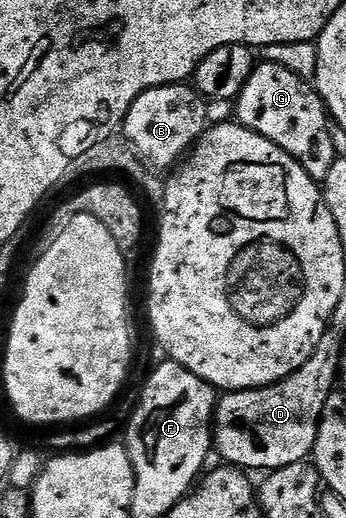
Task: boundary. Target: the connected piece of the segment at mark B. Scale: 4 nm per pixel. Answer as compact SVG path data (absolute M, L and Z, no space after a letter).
M182 82L164 84L139 94L131 110L127 110L123 133L125 132L124 139L132 144L154 169L172 169L205 135L208 124L208 103L205 97L196 87Z

